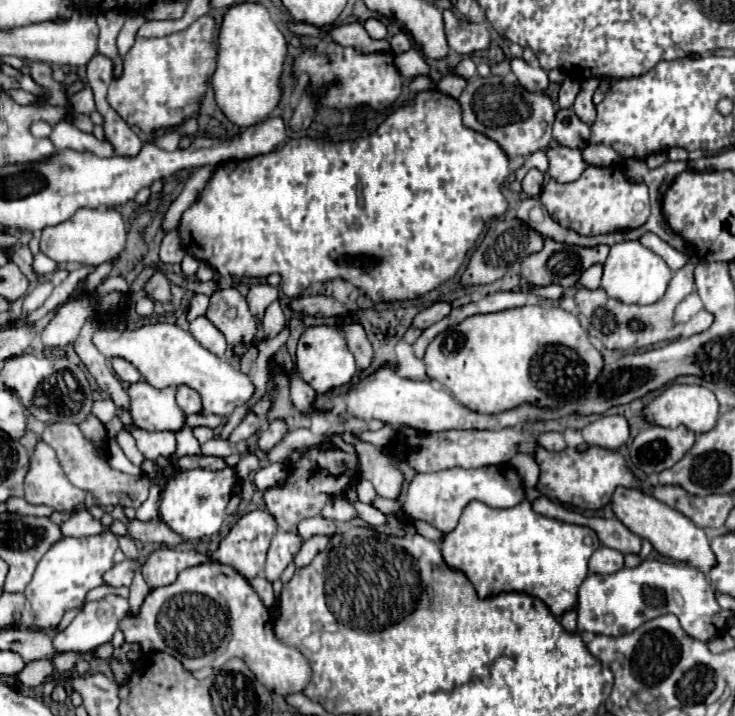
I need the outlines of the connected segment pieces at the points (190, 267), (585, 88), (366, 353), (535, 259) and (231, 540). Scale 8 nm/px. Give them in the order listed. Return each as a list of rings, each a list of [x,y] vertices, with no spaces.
[[[186,255],[184,261],[182,261],[182,273],[184,273],[188,279],[192,279],[192,277],[196,275],[196,271],[198,271],[198,259],[192,257],[192,255]]]
[[[592,77],[592,79],[584,81],[582,87],[580,87],[580,93],[576,97],[576,103],[574,103],[576,115],[580,117],[580,121],[584,121],[588,125],[592,125],[596,121],[596,109],[594,109],[592,98],[594,91],[598,89],[602,81],[614,81],[614,79],[608,79],[608,77]]]
[[[350,323],[350,325],[344,325],[344,331],[346,331],[348,347],[350,347],[350,351],[356,357],[358,369],[368,369],[370,363],[372,363],[372,359],[374,359],[374,351],[372,351],[372,345],[370,345],[370,341],[368,341],[362,325]]]
[[[544,239],[544,247],[538,253],[528,255],[528,259],[522,261],[522,277],[538,287],[546,285],[562,285],[562,287],[576,287],[580,281],[580,275],[592,267],[604,263],[608,253],[608,245],[596,245],[596,247],[580,247],[580,245],[568,245],[568,243],[558,243],[554,239]]]
[[[256,509],[250,511],[246,515],[242,515],[236,525],[228,531],[228,535],[220,541],[218,549],[212,553],[212,559],[224,565],[232,565],[238,573],[242,573],[246,579],[254,579],[256,575],[260,575],[264,571],[264,563],[266,563],[266,551],[270,547],[272,535],[274,535],[276,523],[272,519],[272,515],[268,511]]]

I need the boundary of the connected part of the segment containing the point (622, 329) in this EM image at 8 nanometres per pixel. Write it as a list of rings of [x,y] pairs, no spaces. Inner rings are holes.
[[[688,259],[688,263],[682,269],[674,271],[664,297],[652,305],[626,305],[618,299],[608,297],[604,289],[584,289],[584,287],[576,291],[576,305],[580,313],[590,321],[592,325],[590,331],[594,331],[594,335],[604,343],[606,349],[621,351],[623,355],[628,354],[626,349],[636,349],[633,353],[638,353],[664,339],[688,337],[704,332],[712,325],[714,316],[705,310],[686,323],[680,323],[680,325],[674,323],[676,305],[694,289],[694,269],[696,269],[696,261]]]

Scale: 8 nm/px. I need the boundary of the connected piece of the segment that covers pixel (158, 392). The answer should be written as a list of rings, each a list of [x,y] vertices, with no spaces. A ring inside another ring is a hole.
[[[138,381],[132,383],[128,387],[128,397],[130,397],[130,415],[136,427],[144,429],[144,431],[180,431],[186,425],[186,415],[184,411],[180,411],[176,399],[176,389],[174,387],[166,387],[166,389],[154,389],[152,385],[148,385],[146,381]]]

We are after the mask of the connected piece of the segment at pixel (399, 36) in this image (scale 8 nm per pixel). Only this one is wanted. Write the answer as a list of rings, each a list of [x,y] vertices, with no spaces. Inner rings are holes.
[[[396,33],[392,39],[390,39],[390,45],[392,45],[392,51],[398,55],[398,53],[404,53],[404,51],[408,51],[408,49],[412,49],[412,43],[410,43],[410,39],[408,39],[408,35],[406,33]]]

